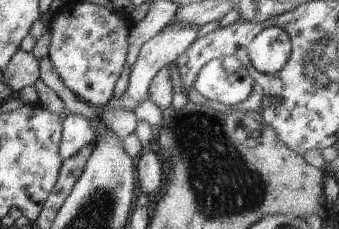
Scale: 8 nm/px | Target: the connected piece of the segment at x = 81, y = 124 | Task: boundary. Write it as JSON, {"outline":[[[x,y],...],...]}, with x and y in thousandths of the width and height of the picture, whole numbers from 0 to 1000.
{"outline":[[[204,493],[183,533],[183,607],[177,659],[183,694],[201,694],[227,672],[242,638],[274,629],[286,598],[283,559],[242,498]]]}

